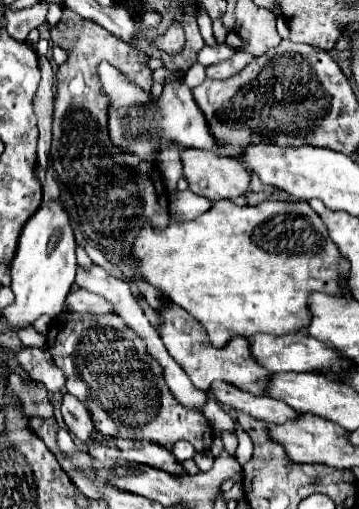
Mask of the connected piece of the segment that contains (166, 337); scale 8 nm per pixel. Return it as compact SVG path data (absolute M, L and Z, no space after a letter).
M165 303L165 307L161 309L161 317L165 319L165 323L159 327L161 339L169 351L169 355L173 355L173 359L177 359L177 363L183 367L183 371L189 375L189 379L193 379L193 385L207 391L211 387L213 381L221 379L227 383L233 383L235 387L249 391L253 395L265 395L267 385L269 385L269 377L271 373L261 367L253 355L251 355L251 345L247 339L233 339L233 343L229 343L229 347L213 347L209 343L209 337L203 329L203 325L191 317L185 309L173 305L173 303Z

